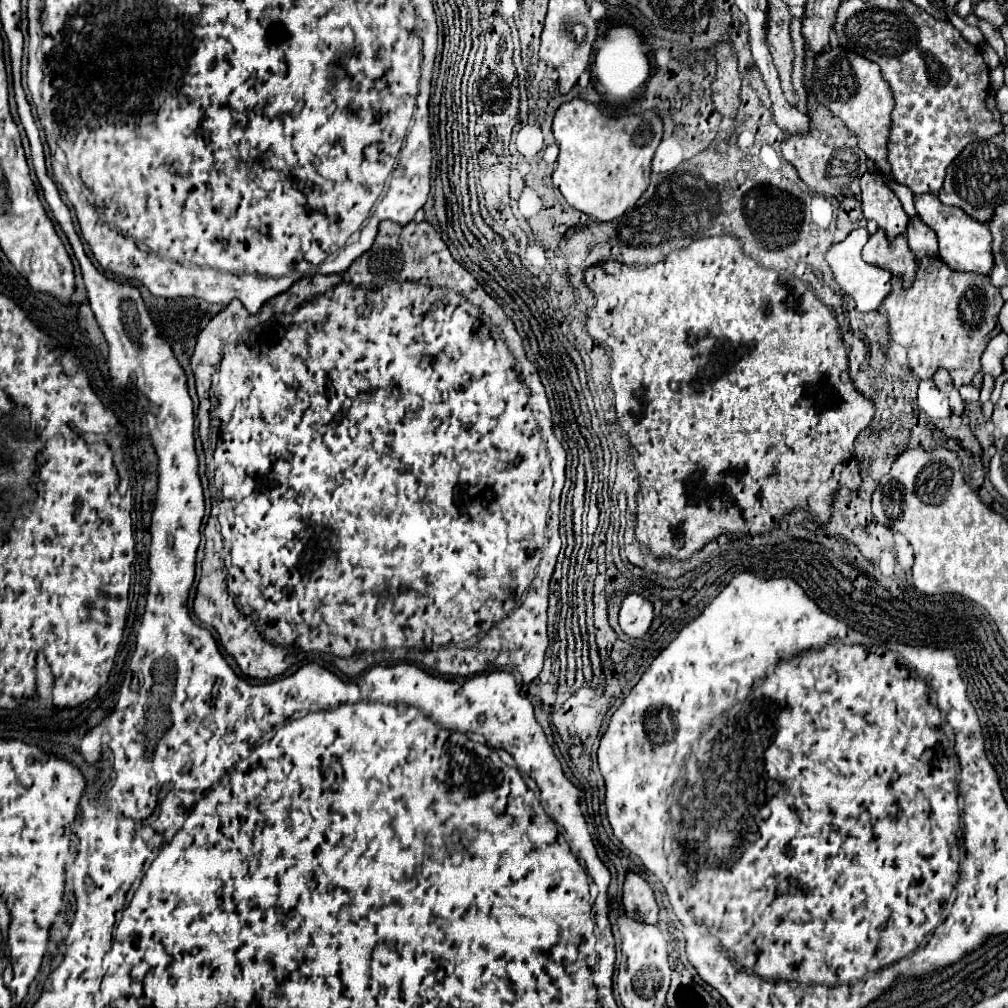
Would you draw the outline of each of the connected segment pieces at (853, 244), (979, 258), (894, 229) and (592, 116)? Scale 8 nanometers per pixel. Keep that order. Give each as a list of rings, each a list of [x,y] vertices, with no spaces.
[[[857,228],[853,230],[843,242],[839,244],[833,244],[827,254],[825,254],[825,260],[827,264],[831,264],[831,272],[833,272],[833,278],[835,282],[841,286],[843,292],[847,292],[855,304],[857,304],[857,310],[861,312],[869,312],[869,310],[877,310],[879,304],[883,302],[883,298],[889,294],[891,290],[891,274],[887,270],[881,270],[881,268],[875,268],[873,264],[867,264],[861,260],[861,250],[863,246],[867,244],[869,240],[869,232],[867,228]]]
[[[935,194],[915,196],[915,208],[917,208],[919,218],[937,234],[939,258],[951,270],[989,274],[993,266],[993,254],[991,254],[991,232],[985,224],[971,220],[971,216],[967,216],[961,208],[951,208],[951,206],[941,204],[941,200]]]
[[[867,172],[861,178],[861,210],[867,220],[875,220],[881,230],[885,230],[887,240],[895,240],[899,234],[905,234],[909,216],[901,208],[901,202],[889,190],[879,174]]]
[[[579,98],[561,104],[553,118],[553,136],[559,144],[553,184],[575,210],[601,222],[615,220],[633,208],[647,190],[651,158],[661,142],[661,134],[661,118],[655,112],[609,118]]]

